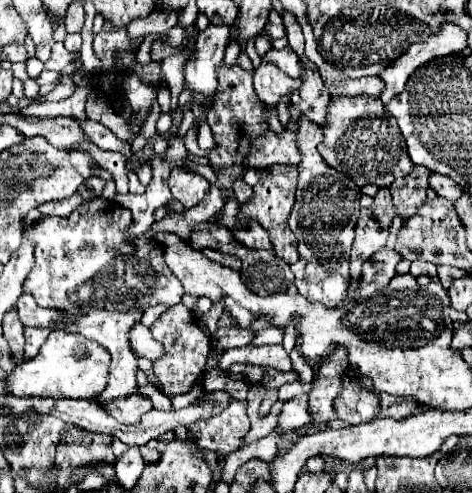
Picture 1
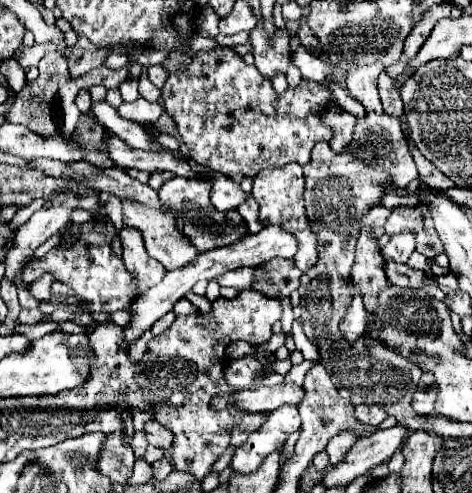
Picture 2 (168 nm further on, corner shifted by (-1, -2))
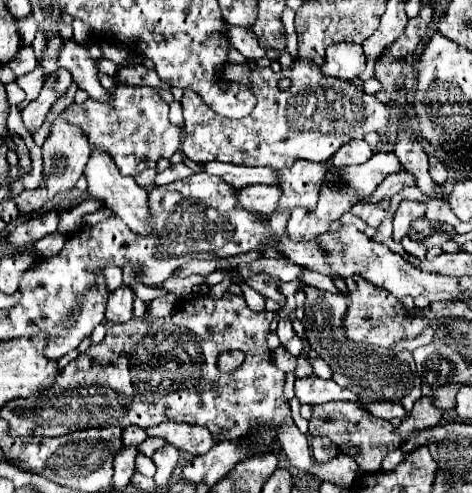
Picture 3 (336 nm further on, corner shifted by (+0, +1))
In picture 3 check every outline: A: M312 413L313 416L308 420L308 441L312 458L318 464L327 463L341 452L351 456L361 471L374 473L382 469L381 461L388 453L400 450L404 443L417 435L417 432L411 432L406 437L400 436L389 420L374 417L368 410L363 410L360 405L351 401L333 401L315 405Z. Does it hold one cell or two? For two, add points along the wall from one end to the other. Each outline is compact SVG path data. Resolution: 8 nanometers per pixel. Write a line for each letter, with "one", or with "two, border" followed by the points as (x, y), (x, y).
A: two, border (309, 436), (326, 436), (339, 451)

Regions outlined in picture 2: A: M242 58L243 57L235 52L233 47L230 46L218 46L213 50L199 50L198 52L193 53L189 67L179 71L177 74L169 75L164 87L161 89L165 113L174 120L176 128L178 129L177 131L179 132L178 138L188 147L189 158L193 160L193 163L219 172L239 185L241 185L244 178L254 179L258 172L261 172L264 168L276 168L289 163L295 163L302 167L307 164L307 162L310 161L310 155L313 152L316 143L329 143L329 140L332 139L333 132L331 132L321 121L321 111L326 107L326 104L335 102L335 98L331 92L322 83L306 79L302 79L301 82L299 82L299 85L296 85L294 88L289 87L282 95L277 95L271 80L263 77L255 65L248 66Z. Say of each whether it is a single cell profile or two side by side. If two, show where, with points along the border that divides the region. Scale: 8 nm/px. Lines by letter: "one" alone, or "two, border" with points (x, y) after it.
A: one

